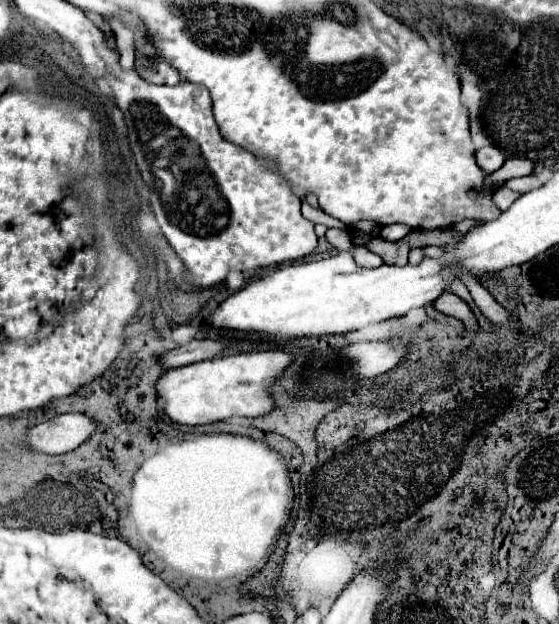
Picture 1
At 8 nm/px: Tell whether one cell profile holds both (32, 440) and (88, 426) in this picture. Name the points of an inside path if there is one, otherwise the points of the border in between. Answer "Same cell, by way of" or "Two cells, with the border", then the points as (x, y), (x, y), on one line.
Same cell, by way of (60, 445)

